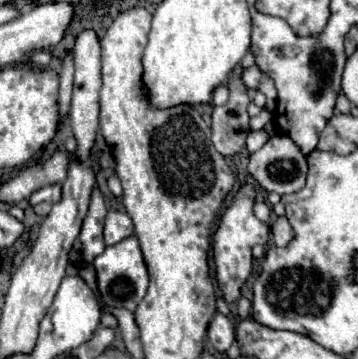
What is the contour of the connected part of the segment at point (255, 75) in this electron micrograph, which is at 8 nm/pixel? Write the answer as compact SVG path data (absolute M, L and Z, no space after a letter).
M256 66L246 68L246 70L242 72L242 80L244 80L246 88L250 88L250 90L258 90L258 86L260 86L260 78L262 78L262 72L260 72Z

